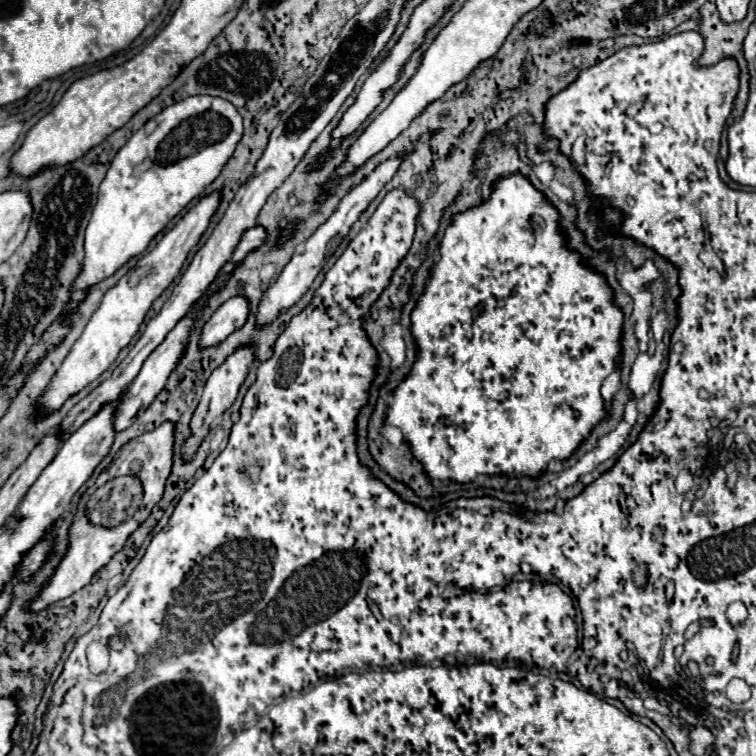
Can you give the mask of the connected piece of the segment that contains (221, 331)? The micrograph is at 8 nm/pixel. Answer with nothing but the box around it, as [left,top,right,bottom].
[200,295,250,345]

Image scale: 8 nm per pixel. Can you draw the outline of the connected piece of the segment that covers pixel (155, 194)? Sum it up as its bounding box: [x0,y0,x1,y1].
[70,95,242,307]

